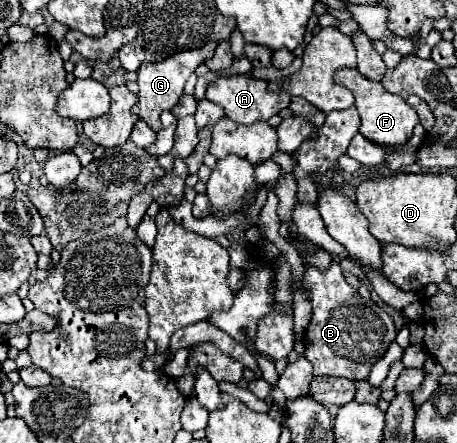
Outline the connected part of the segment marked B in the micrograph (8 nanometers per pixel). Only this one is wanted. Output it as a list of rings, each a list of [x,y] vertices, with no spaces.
[[[332,263],[328,271],[308,269],[304,279],[312,299],[312,321],[306,331],[306,359],[314,365],[314,375],[344,377],[350,381],[362,381],[370,375],[372,365],[388,351],[396,339],[396,327],[392,317],[370,299],[362,299],[358,291],[346,283],[338,263]]]

